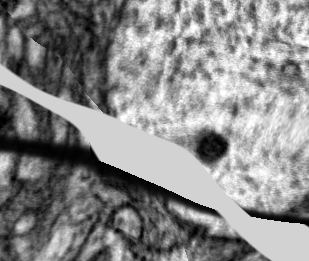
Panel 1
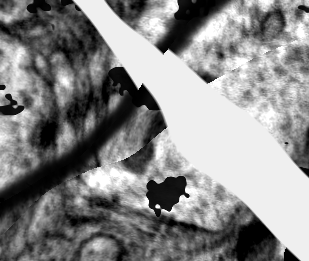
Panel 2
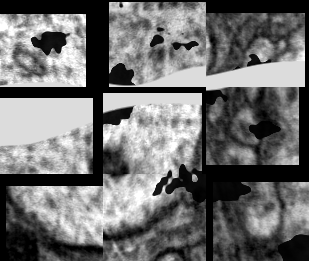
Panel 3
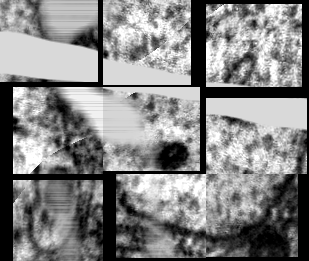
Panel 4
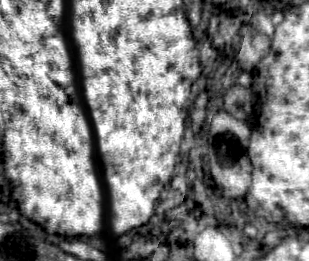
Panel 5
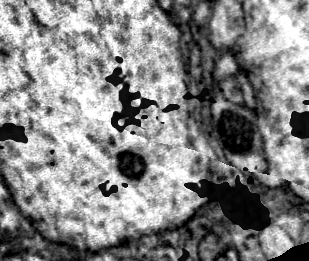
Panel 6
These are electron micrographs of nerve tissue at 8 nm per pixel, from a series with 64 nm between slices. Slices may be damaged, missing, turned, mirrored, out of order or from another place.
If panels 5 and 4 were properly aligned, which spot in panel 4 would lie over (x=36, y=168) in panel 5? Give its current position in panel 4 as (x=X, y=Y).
(x=257, y=176)

